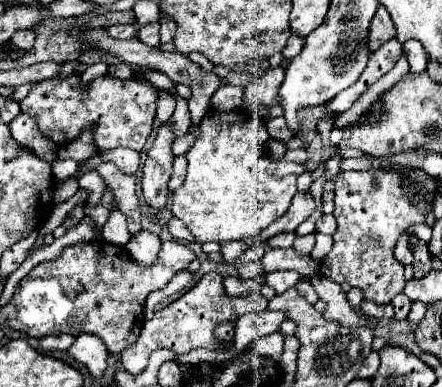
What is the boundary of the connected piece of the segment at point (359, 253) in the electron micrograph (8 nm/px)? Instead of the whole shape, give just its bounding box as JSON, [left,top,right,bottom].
[320,169,424,305]

